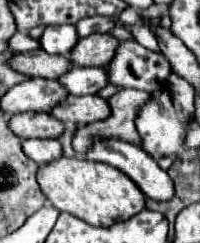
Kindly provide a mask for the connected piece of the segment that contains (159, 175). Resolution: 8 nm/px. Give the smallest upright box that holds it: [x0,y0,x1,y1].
[84,138,174,202]

